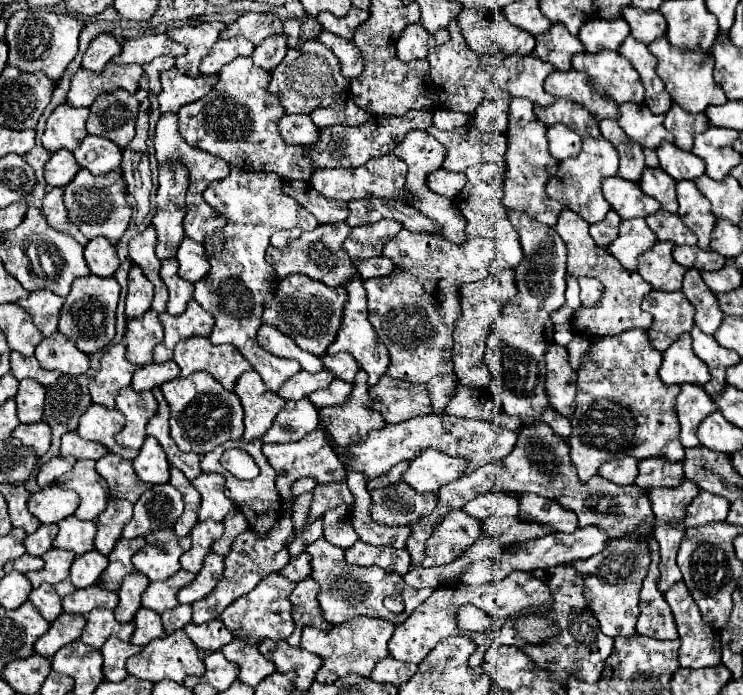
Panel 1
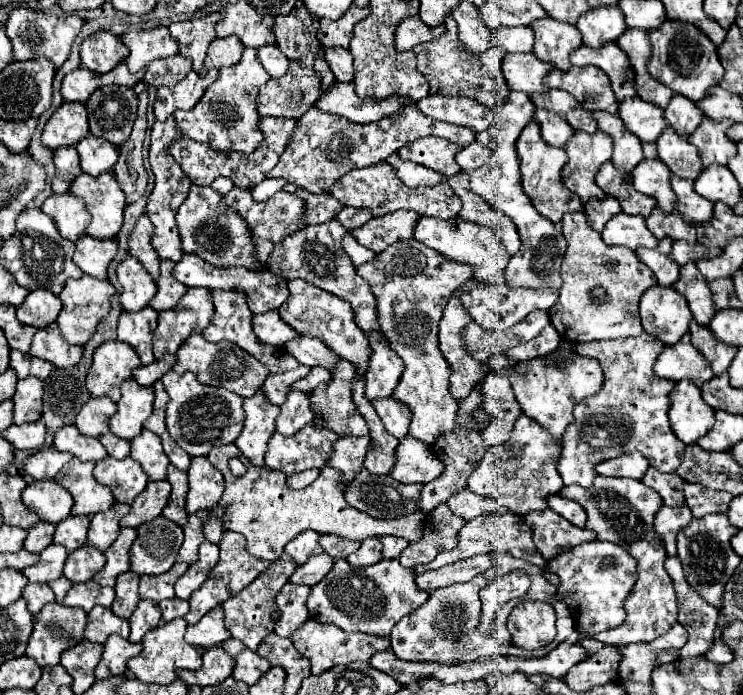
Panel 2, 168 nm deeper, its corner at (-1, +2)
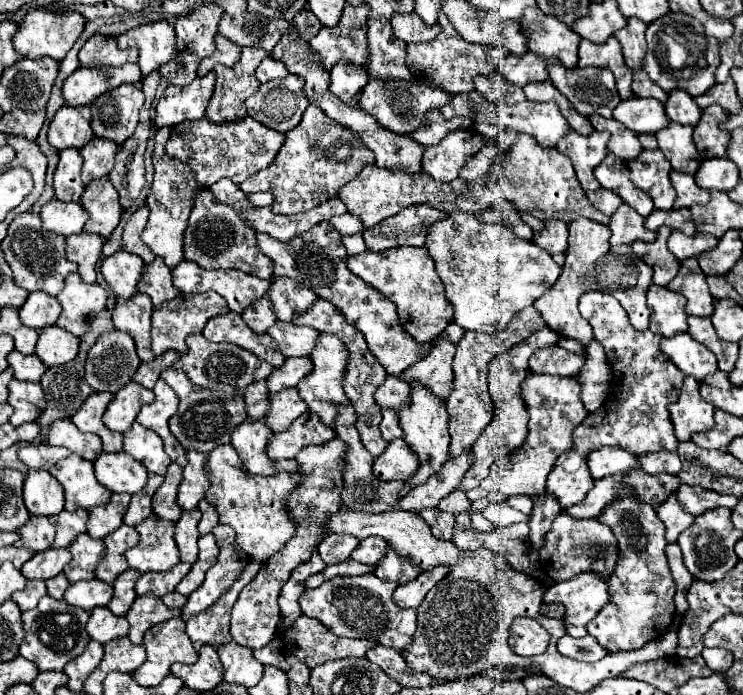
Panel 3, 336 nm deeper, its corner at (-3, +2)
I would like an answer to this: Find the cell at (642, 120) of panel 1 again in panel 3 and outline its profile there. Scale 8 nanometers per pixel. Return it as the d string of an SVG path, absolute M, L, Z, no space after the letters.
M654 98L622 100L614 108L614 118L634 132L658 132L668 124L664 104Z

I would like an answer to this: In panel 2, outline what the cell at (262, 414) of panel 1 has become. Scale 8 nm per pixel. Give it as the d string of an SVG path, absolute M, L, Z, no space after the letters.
M258 390L254 396L244 398L244 412L244 428L234 444L256 466L264 466L264 454L268 450L268 440L274 434L274 422L280 414L280 406L272 404L266 394Z

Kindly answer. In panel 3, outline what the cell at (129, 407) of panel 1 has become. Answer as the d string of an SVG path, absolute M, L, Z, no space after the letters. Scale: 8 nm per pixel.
M128 382L124 388L120 388L114 396L114 400L108 404L102 422L116 432L128 430L130 422L136 420L136 414L144 404L152 404L152 390L140 386L138 382Z

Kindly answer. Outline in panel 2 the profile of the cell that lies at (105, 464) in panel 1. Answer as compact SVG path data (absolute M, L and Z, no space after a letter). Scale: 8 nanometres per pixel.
M108 456L104 460L98 460L94 468L94 478L100 484L110 486L116 502L122 502L122 504L132 504L134 498L148 484L148 476L132 458L116 460Z

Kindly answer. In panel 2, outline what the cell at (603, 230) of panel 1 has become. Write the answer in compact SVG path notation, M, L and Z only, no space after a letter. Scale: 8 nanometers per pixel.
M596 198L586 202L584 204L584 214L586 214L586 220L590 224L592 230L600 232L604 228L604 224L614 218L616 214L620 212L620 204L616 202L616 198L604 198L604 202L598 202Z

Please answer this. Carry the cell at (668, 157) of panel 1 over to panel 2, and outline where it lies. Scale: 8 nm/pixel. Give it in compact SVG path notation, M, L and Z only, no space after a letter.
M672 128L662 132L656 140L658 158L672 170L672 174L696 180L702 172L698 150L688 142L688 136L676 134Z

